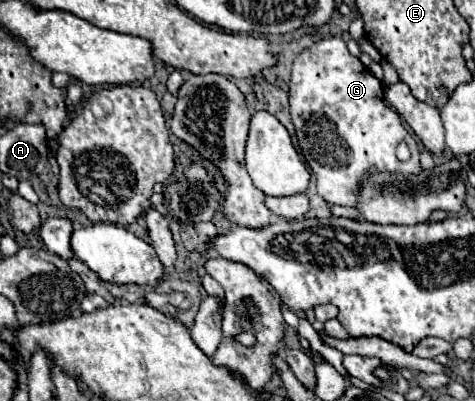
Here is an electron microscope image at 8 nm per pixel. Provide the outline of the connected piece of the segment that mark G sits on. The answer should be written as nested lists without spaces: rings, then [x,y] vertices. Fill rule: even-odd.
[[[340,37],[316,41],[294,61],[290,115],[302,153],[316,175],[316,189],[328,203],[356,207],[360,181],[368,173],[390,171],[418,175],[422,171],[418,145],[402,127],[398,113],[386,107],[382,83],[358,57],[348,53]],[[400,141],[406,141],[412,153],[406,163],[396,157]]]

